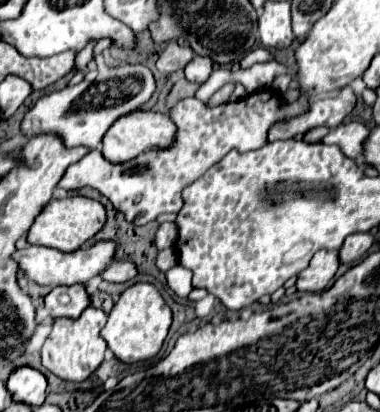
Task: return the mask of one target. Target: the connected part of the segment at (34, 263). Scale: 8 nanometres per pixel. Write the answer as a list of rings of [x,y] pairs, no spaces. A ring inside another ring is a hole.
[[[98,240],[94,244],[84,244],[74,252],[60,252],[56,248],[44,248],[44,246],[30,246],[26,250],[18,250],[16,262],[26,272],[28,278],[42,286],[70,286],[70,284],[86,284],[94,276],[100,276],[112,262],[118,252],[118,242],[114,240]]]

